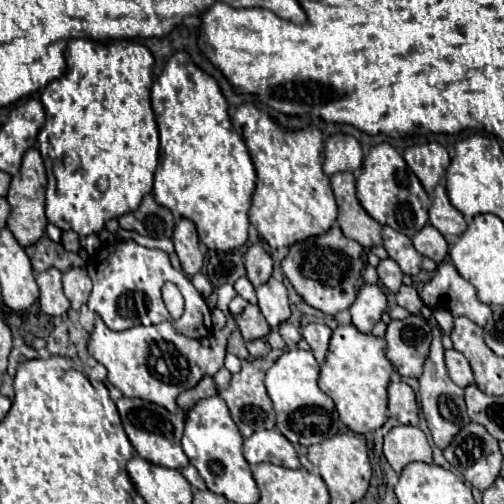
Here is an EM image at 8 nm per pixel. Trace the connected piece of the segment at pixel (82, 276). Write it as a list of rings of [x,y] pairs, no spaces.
[[[68,268],[62,274],[62,284],[64,284],[64,294],[70,300],[74,310],[80,310],[82,304],[88,300],[88,292],[92,292],[92,280],[86,270],[82,268]]]

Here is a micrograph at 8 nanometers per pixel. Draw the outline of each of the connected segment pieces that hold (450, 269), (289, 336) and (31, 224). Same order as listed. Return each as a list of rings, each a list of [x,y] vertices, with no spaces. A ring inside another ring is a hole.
[[[450,260],[438,264],[434,278],[424,286],[420,296],[426,306],[444,306],[454,316],[468,316],[478,326],[484,326],[492,316],[490,306],[478,300],[474,286],[458,274]]]
[[[290,322],[280,324],[280,336],[284,338],[284,342],[286,342],[286,346],[288,346],[290,350],[292,350],[292,348],[296,348],[296,344],[302,340],[300,330],[298,330],[296,326],[292,326]]]
[[[30,148],[24,154],[19,173],[12,177],[8,196],[6,196],[12,208],[8,216],[8,228],[16,236],[16,240],[20,240],[20,246],[24,248],[38,242],[44,236],[44,230],[48,224],[46,214],[44,214],[44,190],[46,190],[46,168],[44,168],[38,148]]]

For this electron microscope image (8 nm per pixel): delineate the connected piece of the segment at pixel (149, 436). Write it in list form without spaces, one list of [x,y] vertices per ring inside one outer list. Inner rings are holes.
[[[122,396],[120,400],[116,400],[120,418],[122,418],[122,426],[126,430],[126,436],[130,438],[132,446],[136,448],[136,452],[140,456],[144,456],[148,462],[152,464],[160,464],[166,468],[184,468],[188,466],[188,456],[184,454],[184,450],[180,448],[180,438],[184,432],[184,420],[178,414],[168,412],[166,408],[140,400],[140,398],[126,398]]]

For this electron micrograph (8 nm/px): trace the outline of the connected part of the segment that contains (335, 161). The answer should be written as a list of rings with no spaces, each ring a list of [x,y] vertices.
[[[332,134],[324,144],[324,172],[328,176],[336,172],[356,172],[362,166],[362,146],[350,134]]]

